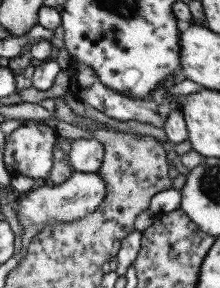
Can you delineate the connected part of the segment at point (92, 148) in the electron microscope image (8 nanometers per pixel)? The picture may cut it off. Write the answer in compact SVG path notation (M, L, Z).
M94 139L71 140L68 146L68 163L74 172L98 172L103 158L103 146Z

